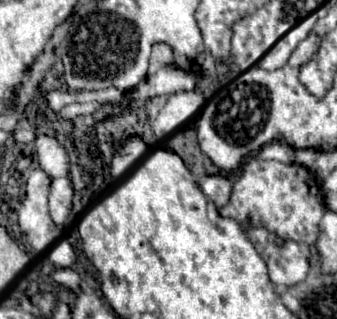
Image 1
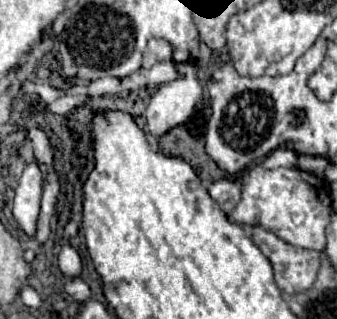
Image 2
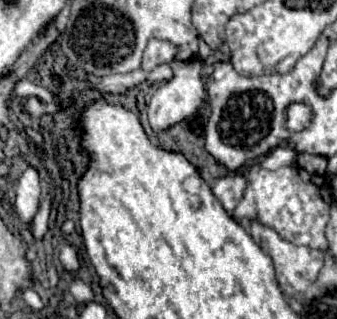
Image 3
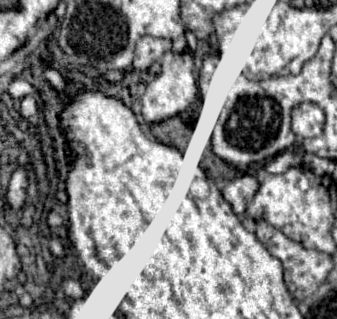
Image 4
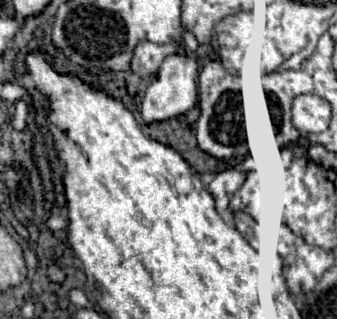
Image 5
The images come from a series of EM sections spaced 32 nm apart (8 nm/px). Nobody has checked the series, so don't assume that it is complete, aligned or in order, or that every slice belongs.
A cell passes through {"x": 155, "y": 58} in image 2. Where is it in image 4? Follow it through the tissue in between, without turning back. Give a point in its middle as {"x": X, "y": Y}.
{"x": 149, "y": 51}

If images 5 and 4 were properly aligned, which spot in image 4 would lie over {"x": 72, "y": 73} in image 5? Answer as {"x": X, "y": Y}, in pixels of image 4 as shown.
{"x": 77, "y": 70}

